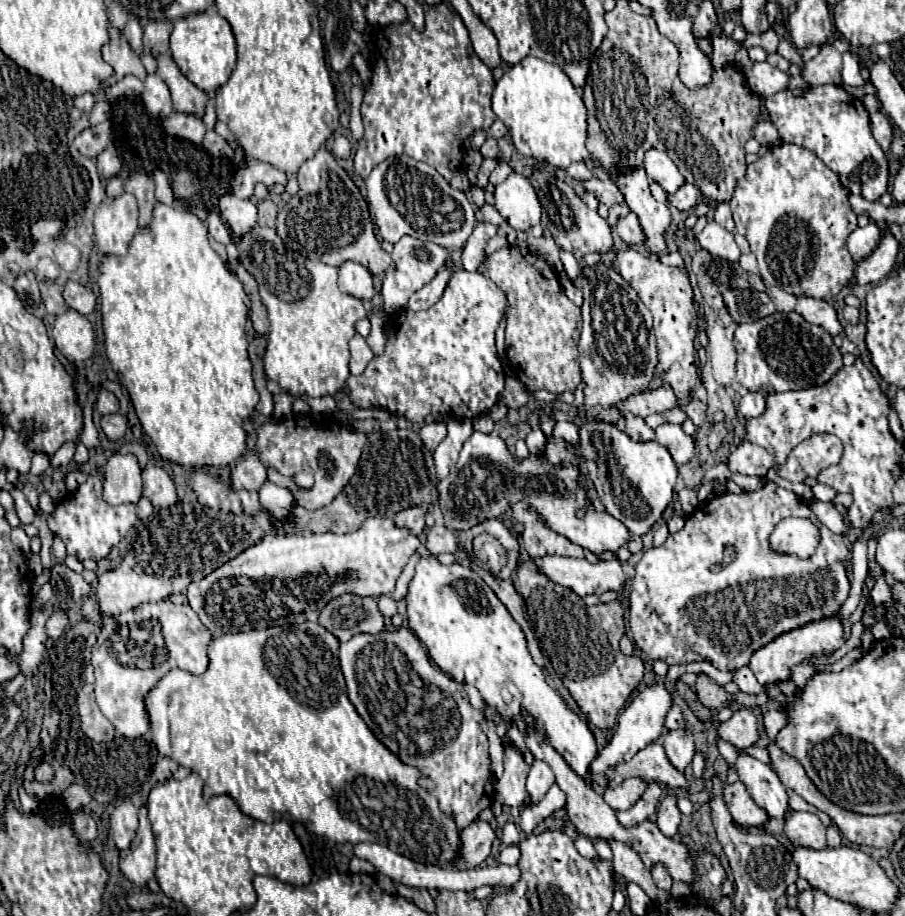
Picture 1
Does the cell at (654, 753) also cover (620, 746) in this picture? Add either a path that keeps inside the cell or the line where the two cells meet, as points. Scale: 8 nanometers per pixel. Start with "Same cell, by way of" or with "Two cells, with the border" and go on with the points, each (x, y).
Two cells, with the border (592, 783), (607, 785), (607, 777), (610, 776), (612, 766), (631, 760), (648, 744), (660, 740)

